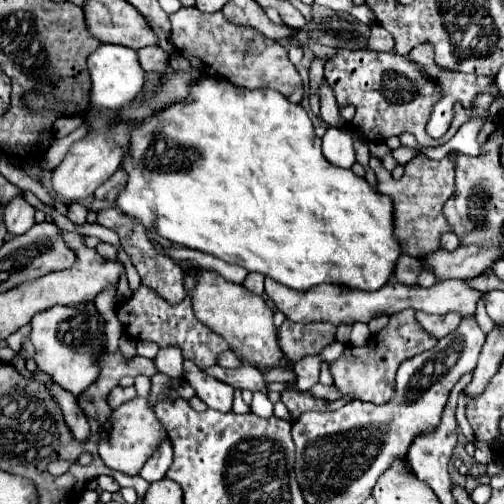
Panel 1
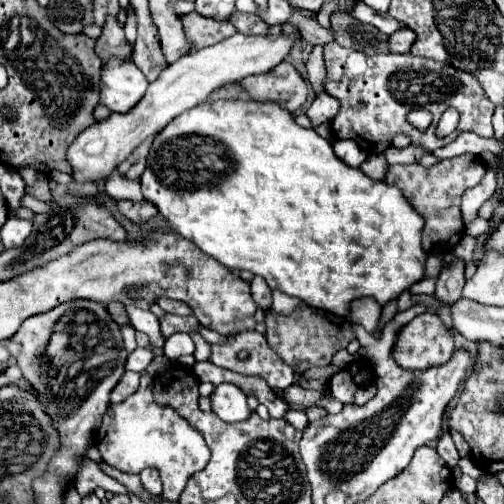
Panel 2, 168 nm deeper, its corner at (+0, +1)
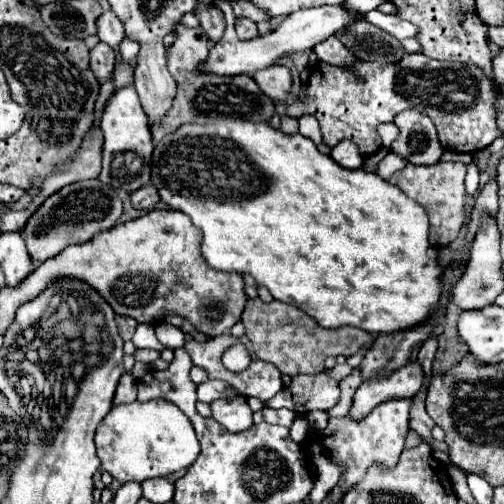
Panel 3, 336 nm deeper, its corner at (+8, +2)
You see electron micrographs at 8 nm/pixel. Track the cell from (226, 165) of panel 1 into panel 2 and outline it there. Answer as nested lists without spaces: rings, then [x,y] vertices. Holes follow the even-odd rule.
[[[216,100],[212,104],[202,104],[192,110],[186,110],[178,118],[174,118],[154,140],[148,166],[140,178],[142,194],[148,202],[156,204],[158,212],[166,218],[168,226],[176,230],[180,236],[194,242],[204,254],[218,260],[222,266],[230,270],[250,270],[256,276],[262,276],[272,290],[282,290],[288,296],[294,296],[306,302],[312,308],[332,312],[336,316],[348,316],[350,302],[358,298],[374,298],[380,306],[386,306],[390,300],[396,300],[406,288],[420,282],[426,272],[426,252],[422,248],[422,228],[424,218],[412,210],[404,194],[396,190],[396,186],[386,186],[386,182],[368,178],[360,168],[346,166],[332,150],[332,144],[318,136],[312,128],[302,128],[294,122],[292,114],[280,108],[274,102],[242,102],[242,100]]]

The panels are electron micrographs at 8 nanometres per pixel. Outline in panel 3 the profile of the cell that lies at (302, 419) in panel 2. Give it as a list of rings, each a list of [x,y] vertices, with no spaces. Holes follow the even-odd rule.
[[[296,415],[294,419],[294,425],[290,427],[290,437],[292,441],[296,443],[302,443],[306,439],[306,433],[308,433],[308,421],[304,415]]]

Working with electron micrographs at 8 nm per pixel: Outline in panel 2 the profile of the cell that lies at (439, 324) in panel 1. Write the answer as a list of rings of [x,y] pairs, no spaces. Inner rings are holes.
[[[416,316],[410,324],[402,328],[398,334],[398,340],[390,352],[390,356],[398,362],[404,370],[428,370],[432,366],[442,366],[442,362],[448,362],[454,354],[454,334],[452,330],[446,330],[438,316]]]

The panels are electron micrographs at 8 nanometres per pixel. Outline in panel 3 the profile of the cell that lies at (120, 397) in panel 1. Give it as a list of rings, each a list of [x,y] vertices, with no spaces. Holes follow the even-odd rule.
[[[124,373],[118,381],[118,387],[116,387],[114,405],[132,403],[132,401],[136,401],[136,379],[130,373]]]

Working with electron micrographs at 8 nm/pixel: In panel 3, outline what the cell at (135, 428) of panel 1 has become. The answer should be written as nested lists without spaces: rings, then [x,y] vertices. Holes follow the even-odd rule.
[[[160,399],[116,405],[96,429],[96,453],[102,467],[120,483],[166,477],[188,469],[200,455],[200,443],[188,417]]]

